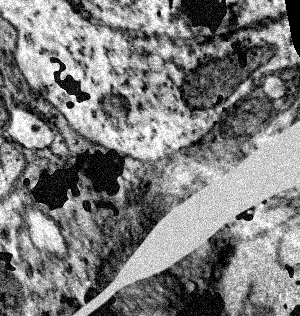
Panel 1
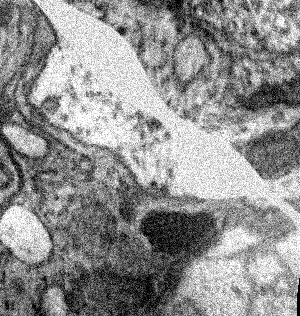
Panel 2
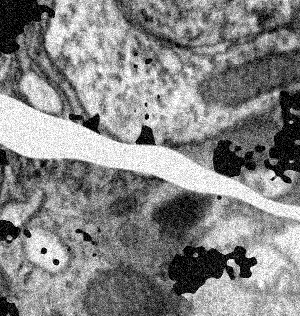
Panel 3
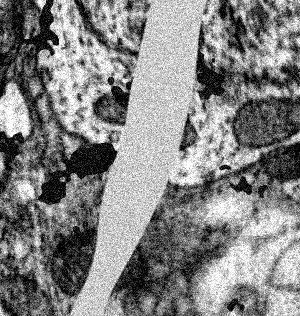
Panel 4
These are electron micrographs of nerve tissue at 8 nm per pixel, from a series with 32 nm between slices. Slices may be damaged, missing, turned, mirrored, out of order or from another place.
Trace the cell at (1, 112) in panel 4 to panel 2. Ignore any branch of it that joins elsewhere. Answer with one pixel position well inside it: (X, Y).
(26, 143)

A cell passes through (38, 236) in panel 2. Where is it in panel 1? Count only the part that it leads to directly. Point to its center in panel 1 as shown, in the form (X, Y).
(44, 230)

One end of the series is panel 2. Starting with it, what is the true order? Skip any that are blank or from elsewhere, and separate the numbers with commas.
2, 3, 1, 4

